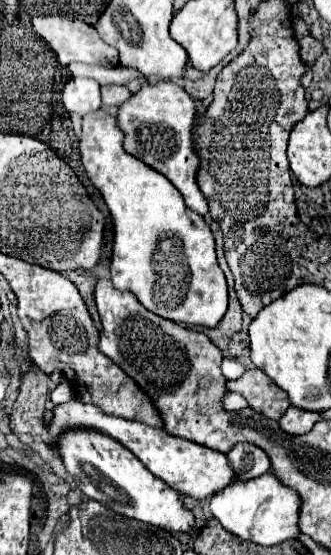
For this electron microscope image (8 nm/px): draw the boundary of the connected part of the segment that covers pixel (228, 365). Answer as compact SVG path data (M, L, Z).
M222 359L222 373L226 379L238 379L242 373L244 373L244 367L242 363L234 361L234 359Z

